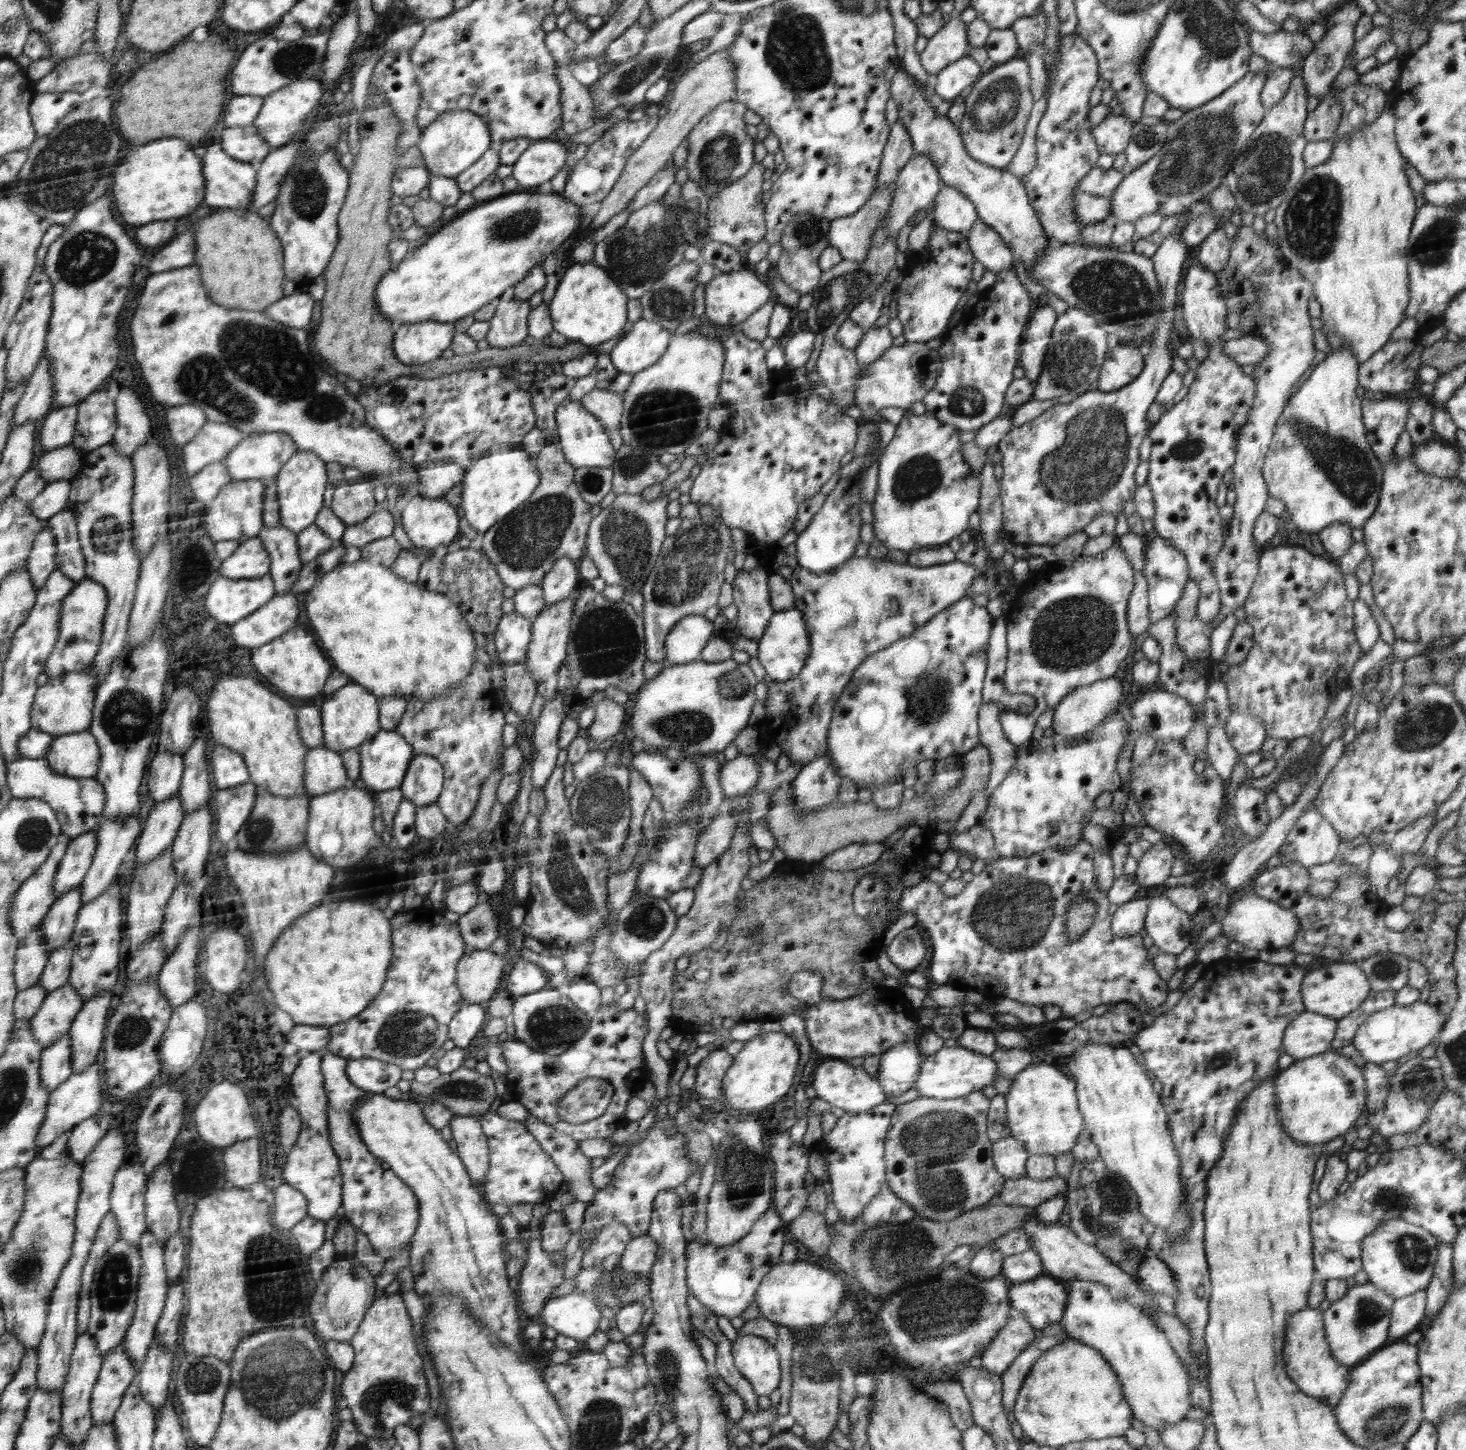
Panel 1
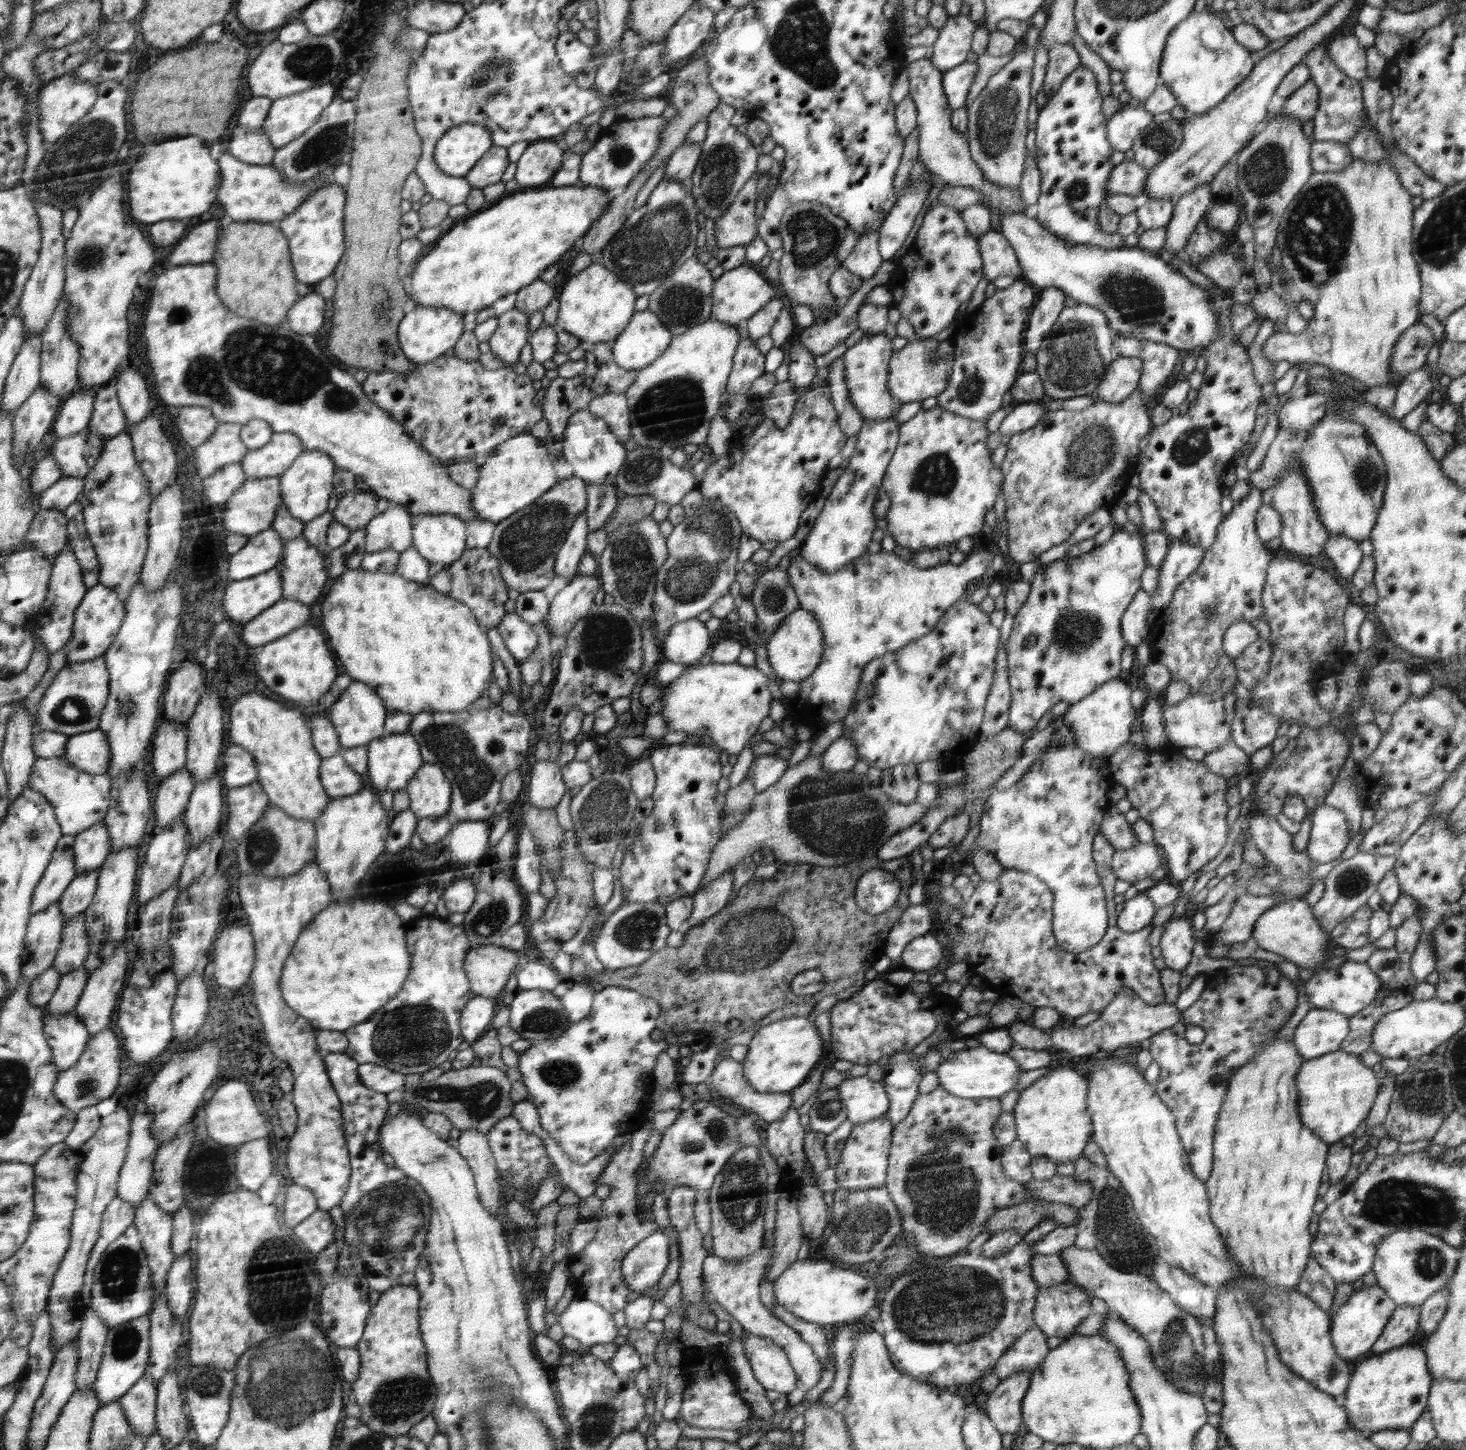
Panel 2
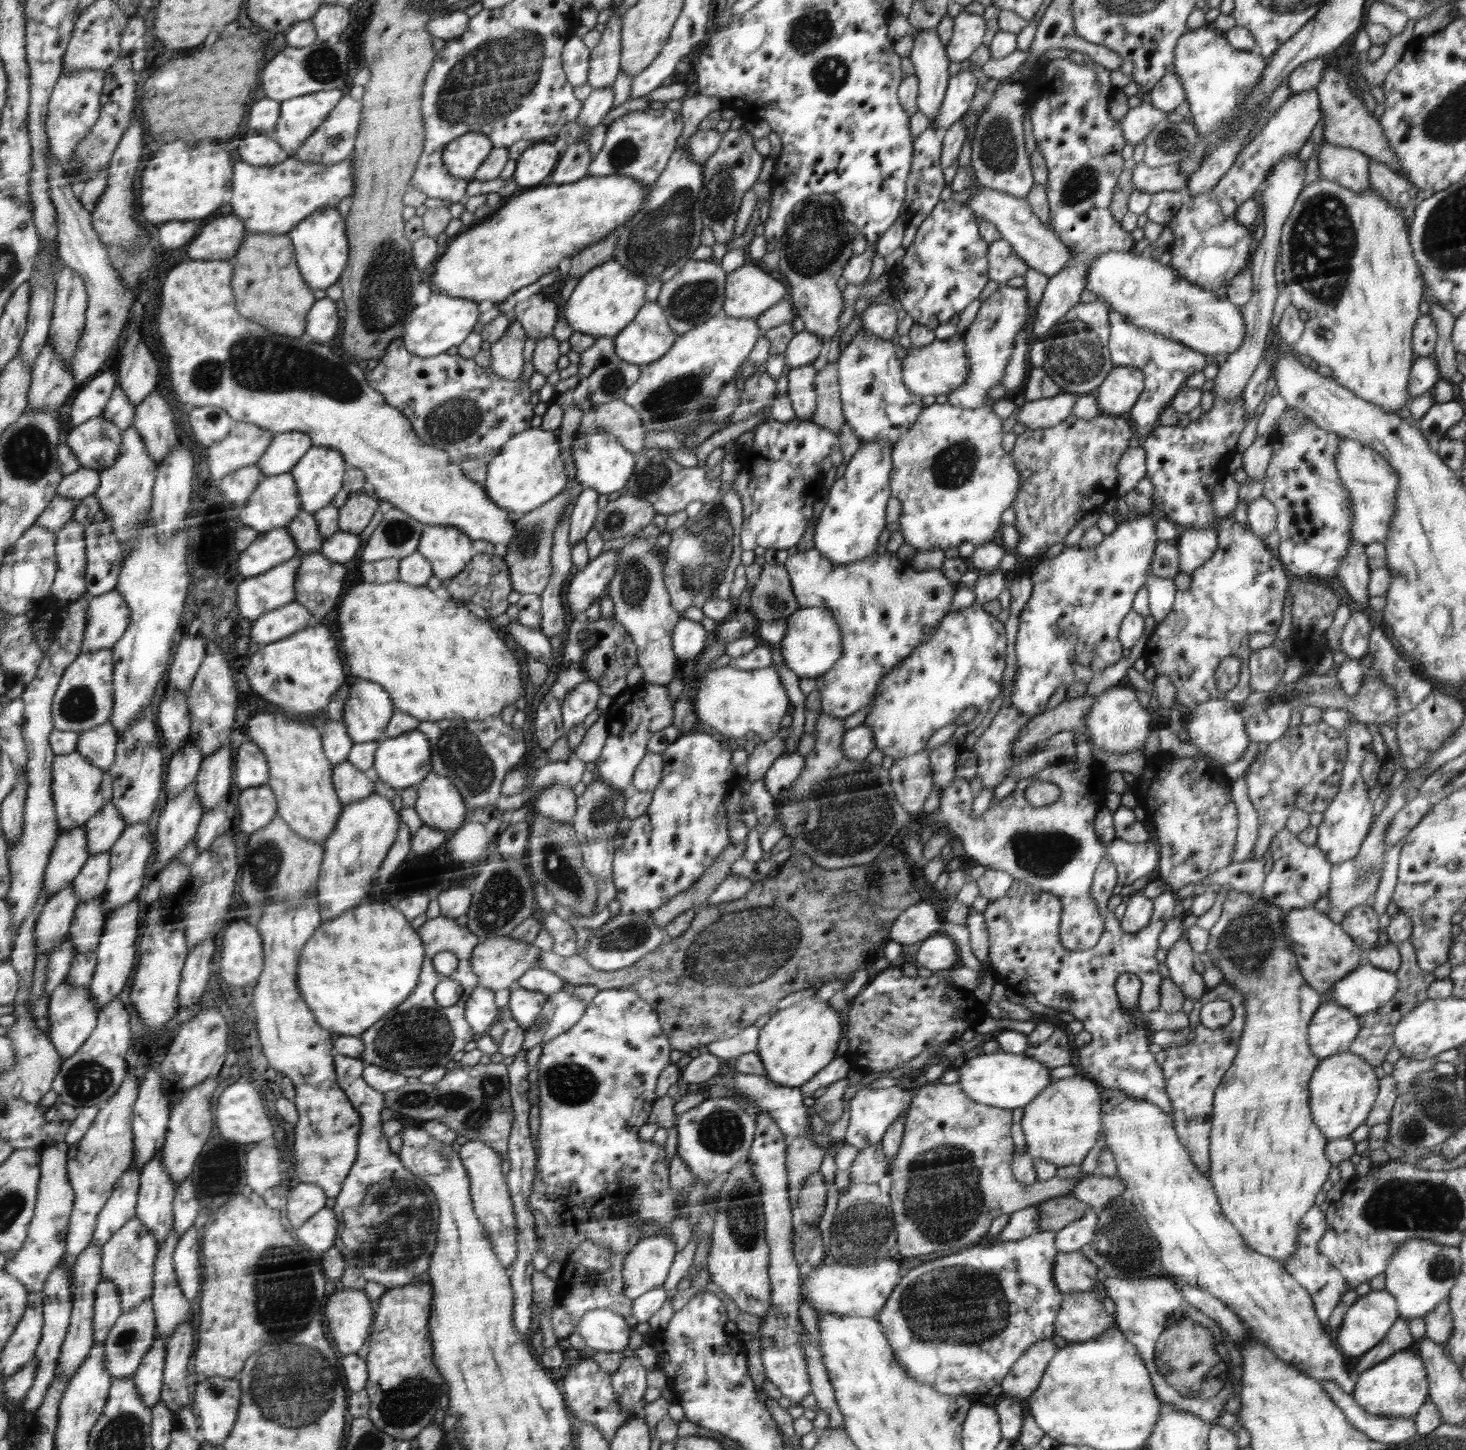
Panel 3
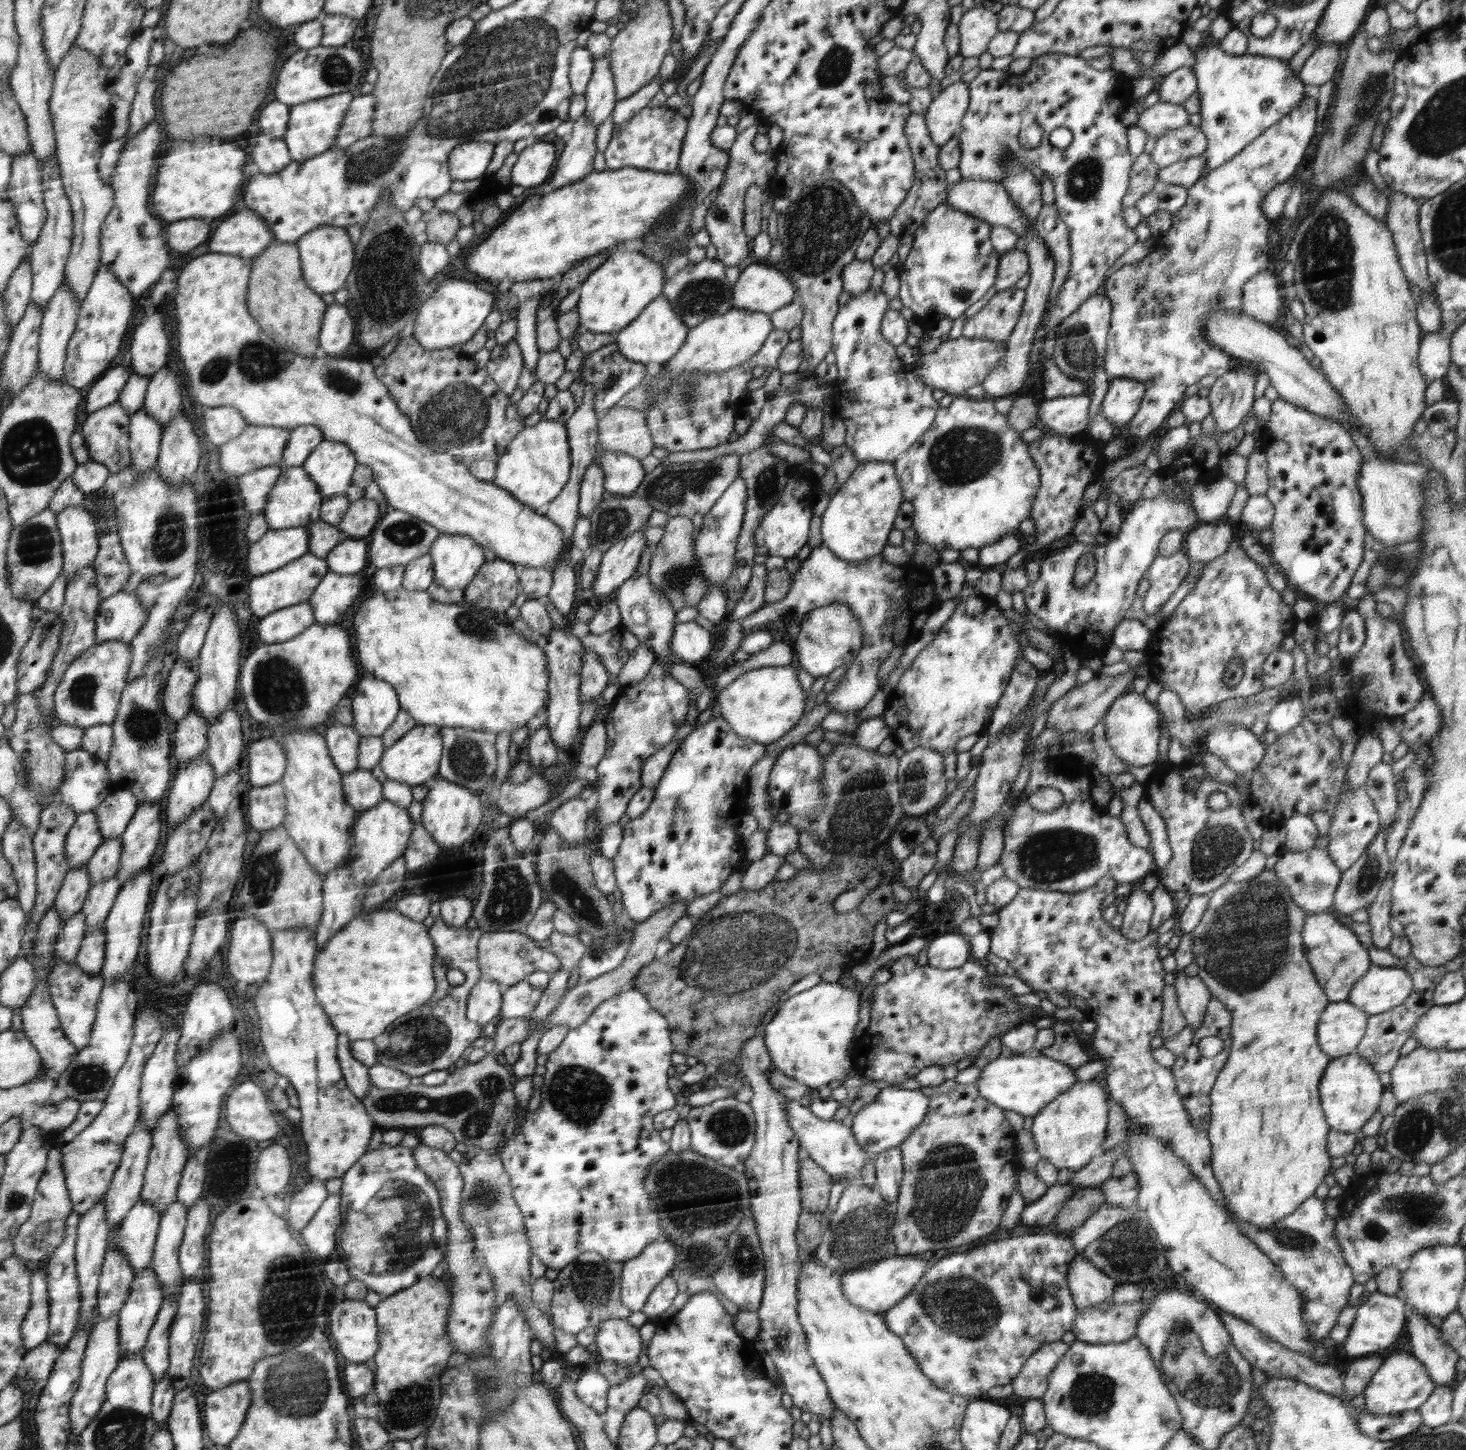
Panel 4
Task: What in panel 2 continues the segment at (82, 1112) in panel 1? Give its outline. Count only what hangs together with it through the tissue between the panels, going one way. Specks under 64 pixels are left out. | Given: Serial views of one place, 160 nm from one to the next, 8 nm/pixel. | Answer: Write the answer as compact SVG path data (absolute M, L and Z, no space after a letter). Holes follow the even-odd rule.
M112 1029L99 1032L87 1042L85 1051L77 1060L77 1063L58 1073L57 1084L54 1085L54 1095L58 1102L69 1108L74 1114L78 1114L82 1108L95 1106L102 1100L110 1098L118 1089L120 1078L120 1061L122 1060L123 1048L121 1038L116 1036Z

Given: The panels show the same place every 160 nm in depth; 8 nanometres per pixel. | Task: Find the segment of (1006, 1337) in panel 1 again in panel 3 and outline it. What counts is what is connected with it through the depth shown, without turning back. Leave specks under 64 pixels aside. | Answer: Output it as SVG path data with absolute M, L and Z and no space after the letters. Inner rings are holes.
M1052 1339L1034 1342L1002 1379L1003 1394L1016 1395L1022 1400L1027 1399L1036 1390L1048 1364L1058 1350L1060 1349Z

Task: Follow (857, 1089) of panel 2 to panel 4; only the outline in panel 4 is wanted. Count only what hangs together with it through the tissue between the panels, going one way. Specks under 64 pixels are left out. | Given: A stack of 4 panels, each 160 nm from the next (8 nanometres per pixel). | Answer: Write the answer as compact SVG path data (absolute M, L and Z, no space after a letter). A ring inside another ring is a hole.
M890 1087L880 1090L874 1101L864 1105L853 1118L853 1137L870 1154L878 1154L889 1148L899 1147L922 1122L929 1105L929 1097L920 1090L902 1090Z

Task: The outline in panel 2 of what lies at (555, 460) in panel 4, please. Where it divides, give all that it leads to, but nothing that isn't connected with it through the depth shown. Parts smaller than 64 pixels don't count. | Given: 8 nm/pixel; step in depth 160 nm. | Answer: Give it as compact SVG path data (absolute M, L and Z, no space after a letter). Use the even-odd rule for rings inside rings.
M529 432L510 437L482 464L478 480L472 488L472 505L479 520L499 523L521 508L526 508L552 486L558 484L553 466L554 454L549 441L542 441Z

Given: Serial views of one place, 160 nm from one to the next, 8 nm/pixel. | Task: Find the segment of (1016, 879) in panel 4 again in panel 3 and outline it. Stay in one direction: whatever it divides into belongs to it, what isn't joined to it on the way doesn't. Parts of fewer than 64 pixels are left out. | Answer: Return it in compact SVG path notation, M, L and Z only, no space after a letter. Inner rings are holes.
M1075 757L1069 758L1068 760L1058 761L1056 764L1050 764L1045 769L1036 772L1034 775L1029 776L1028 778L1020 779L1017 782L1016 787L1011 792L1011 794L1008 794L1008 796L1001 798L1000 802L996 802L996 804L993 804L992 806L988 807L988 810L986 810L986 812L984 812L984 814L982 814L982 816L980 816L977 819L971 818L970 815L972 812L972 806L975 795L971 791L969 782L965 778L955 776L954 780L951 782L950 785L948 785L945 789L941 789L941 795L939 798L940 806L938 806L938 810L934 810L934 812L932 812L931 814L923 815L922 824L925 826L933 826L934 832L941 829L948 830L948 832L954 837L954 839L957 839L959 841L958 846L961 851L961 854L964 855L967 859L975 859L978 861L980 865L983 865L984 867L992 868L992 870L1000 870L1002 872L1006 872L1007 874L1010 874L1010 876L1012 876L1014 879L1026 882L1026 884L1028 884L1028 886L1032 886L1034 890L1055 894L1055 896L1059 898L1062 907L1061 919L1059 922L1059 935L1062 947L1070 951L1088 951L1088 949L1096 947L1098 939L1100 939L1100 935L1104 932L1105 927L1103 918L1101 917L1101 914L1098 912L1098 905L1096 904L1096 901L1091 897L1090 892L1094 872L1096 871L1096 868L1100 861L1103 858L1109 858L1112 861L1111 863L1116 868L1116 872L1118 875L1117 883L1123 886L1131 886L1134 882L1136 882L1136 880L1144 877L1145 875L1151 875L1156 871L1157 866L1159 864L1159 852L1155 841L1150 841L1146 844L1134 844L1122 841L1118 838L1114 838L1114 841L1112 841L1112 843L1106 846L1100 843L1100 839L1098 839L1098 835L1096 835L1096 830L1094 830L1093 824L1096 812L1098 812L1099 808L1104 806L1104 804L1106 803L1108 786L1106 786L1105 775L1106 773L1104 769L1099 764L1094 763L1085 767L1085 765L1080 764L1080 762L1076 760ZM1038 780L1044 782L1051 782L1052 784L1056 783L1059 786L1061 793L1056 802L1052 802L1052 804L1048 804L1048 806L1038 807L1032 806L1032 804L1028 804L1028 801L1026 801L1025 797L1026 789L1033 782L1036 782Z

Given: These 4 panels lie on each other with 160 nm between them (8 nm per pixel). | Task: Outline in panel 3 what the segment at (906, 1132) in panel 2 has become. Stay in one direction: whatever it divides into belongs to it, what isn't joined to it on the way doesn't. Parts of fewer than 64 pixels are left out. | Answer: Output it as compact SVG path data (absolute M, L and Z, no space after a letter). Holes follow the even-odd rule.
M929 1082L927 1085L922 1087L916 1087L916 1096L911 1100L910 1106L908 1107L907 1114L905 1116L905 1129L903 1132L903 1139L900 1143L898 1152L893 1156L891 1160L892 1171L888 1173L891 1178L891 1188L889 1195L891 1198L892 1212L894 1212L895 1230L898 1234L897 1244L899 1246L899 1258L908 1256L920 1256L920 1254L932 1254L932 1252L942 1252L946 1250L948 1254L952 1252L967 1249L974 1244L977 1244L980 1239L986 1236L988 1229L990 1228L991 1222L997 1216L1002 1214L1011 1215L1013 1212L1022 1210L1028 1206L1036 1205L1049 1198L1058 1196L1066 1196L1070 1194L1073 1186L1082 1178L1088 1175L1086 1172L1079 1171L1076 1176L1070 1178L1058 1178L1052 1177L1045 1181L1036 1181L1031 1185L1023 1185L1013 1177L1011 1171L1011 1165L1009 1159L1014 1156L1014 1143L1010 1135L1010 1128L1012 1126L1012 1110L998 1108L997 1106L990 1106L987 1104L980 1104L970 1100L964 1093L962 1093L962 1087L955 1084L939 1084L936 1082Z

